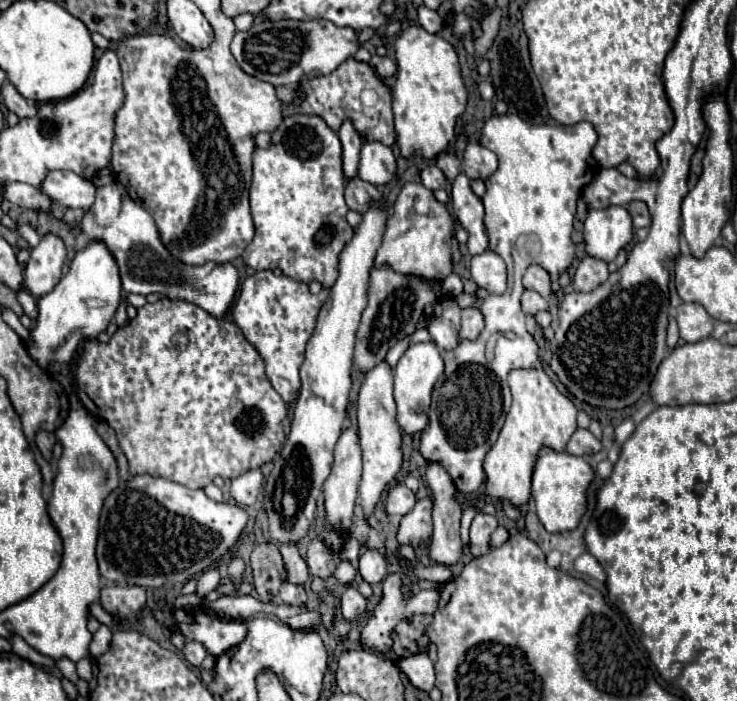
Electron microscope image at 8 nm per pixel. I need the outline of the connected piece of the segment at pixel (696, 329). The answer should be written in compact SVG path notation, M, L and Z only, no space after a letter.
M681 304L677 308L677 324L679 334L685 342L699 342L703 338L709 338L713 332L713 320L705 312L701 304Z

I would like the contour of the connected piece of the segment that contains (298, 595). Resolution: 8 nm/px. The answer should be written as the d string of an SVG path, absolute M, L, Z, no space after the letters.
M283 582L279 596L285 604L291 604L291 606L303 606L305 600L307 600L303 586L297 586L297 584L291 584L291 582Z

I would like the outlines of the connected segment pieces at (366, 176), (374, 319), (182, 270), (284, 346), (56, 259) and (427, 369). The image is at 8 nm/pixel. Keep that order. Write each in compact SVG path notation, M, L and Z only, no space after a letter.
M365 142L361 148L359 178L375 186L385 186L395 178L397 160L389 146L381 142Z
M373 268L369 274L369 290L367 290L367 308L361 314L361 322L357 328L357 342L355 342L355 356L353 356L353 370L369 372L375 368L391 348L391 342L401 334L405 338L409 332L413 334L423 308L437 298L437 282L429 284L413 276L403 276L393 272L391 268Z
M115 182L97 188L95 204L79 220L79 230L89 240L101 240L109 248L119 266L122 289L125 292L161 292L171 300L187 300L191 304L197 304L215 318L225 316L235 298L239 274L231 264L207 262L205 266L185 266L179 260L175 260L163 248L157 226L149 212L135 204L125 192L125 188L121 188Z
M263 270L245 278L235 298L233 322L259 350L265 360L265 374L285 402L293 402L299 394L299 368L305 360L305 346L313 336L319 310L327 296L327 288L319 294L311 294L305 282L297 282L289 276L275 276L271 270Z
M47 234L41 238L39 246L31 248L31 258L25 266L25 288L33 296L49 294L61 280L61 268L67 250L61 238Z
M423 342L423 344L411 344L407 348L407 352L401 356L399 364L397 364L397 374L393 370L395 376L395 402L397 402L397 422L401 426L401 430L405 434L417 434L421 430L425 430L427 426L427 412L429 412L429 404L431 404L431 390L433 384L437 382L437 378L443 374L443 358L439 348L433 342Z

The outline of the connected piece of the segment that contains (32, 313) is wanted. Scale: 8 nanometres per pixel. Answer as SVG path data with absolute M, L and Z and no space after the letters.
M21 288L21 290L17 290L15 292L17 294L17 300L19 300L19 304L21 304L21 308L23 308L23 312L29 316L29 318L35 318L37 316L37 306L35 306L35 298L25 290L25 288Z

